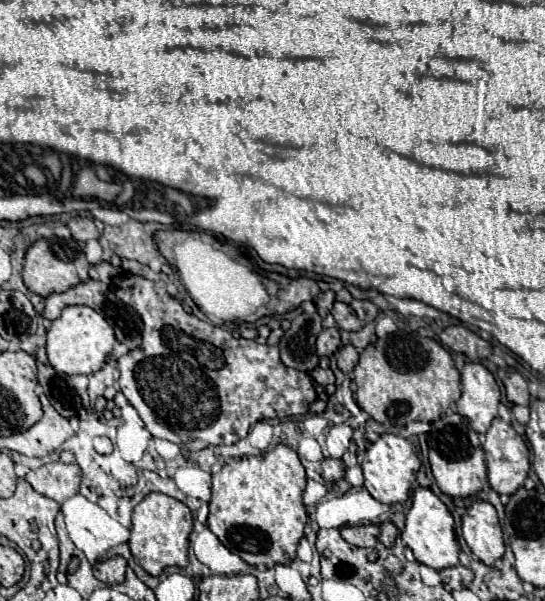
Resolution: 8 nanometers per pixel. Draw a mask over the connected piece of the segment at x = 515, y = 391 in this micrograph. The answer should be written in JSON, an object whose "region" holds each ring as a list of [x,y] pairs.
{"region":[[[500,369],[498,377],[504,383],[506,397],[512,405],[528,405],[528,383],[514,369]]]}

